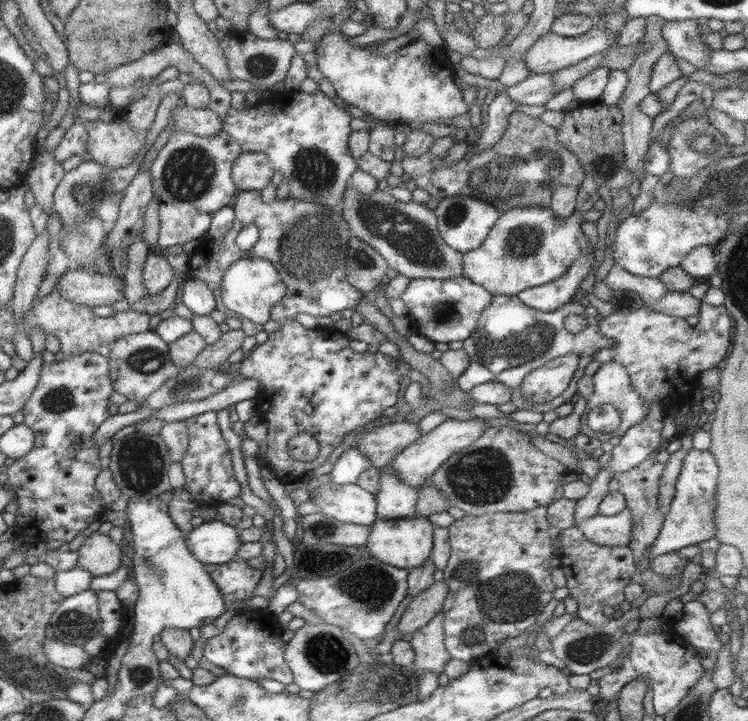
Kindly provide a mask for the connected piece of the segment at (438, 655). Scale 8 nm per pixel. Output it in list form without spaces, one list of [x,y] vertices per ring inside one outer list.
[[[442,608],[426,625],[418,628],[409,639],[414,650],[414,662],[409,666],[411,674],[418,678],[421,671],[433,671],[438,676],[443,665],[450,658],[444,647],[444,632],[442,624],[444,614]]]

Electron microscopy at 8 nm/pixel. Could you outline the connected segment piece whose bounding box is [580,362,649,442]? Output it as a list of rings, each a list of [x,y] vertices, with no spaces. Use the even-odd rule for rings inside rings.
[[[605,362],[592,376],[593,392],[587,400],[584,410],[580,415],[580,433],[589,438],[596,438],[601,442],[609,440],[612,436],[622,435],[627,429],[639,424],[649,412],[649,405],[644,398],[632,387],[630,380],[625,372],[625,368],[619,362]],[[599,404],[612,404],[620,414],[620,424],[612,433],[596,433],[587,427],[587,412]]]

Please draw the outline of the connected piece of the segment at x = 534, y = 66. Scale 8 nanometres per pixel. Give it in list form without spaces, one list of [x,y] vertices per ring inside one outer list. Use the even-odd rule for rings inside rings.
[[[596,27],[581,36],[559,36],[547,32],[535,40],[522,61],[530,73],[551,73],[613,46],[618,35],[605,33]]]

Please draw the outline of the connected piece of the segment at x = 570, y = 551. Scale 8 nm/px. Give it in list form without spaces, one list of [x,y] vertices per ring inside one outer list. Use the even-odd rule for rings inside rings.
[[[571,526],[561,531],[561,548],[559,550],[558,568],[561,568],[568,588],[568,596],[576,600],[576,616],[587,622],[591,626],[602,625],[607,618],[603,616],[601,610],[603,606],[618,607],[624,600],[624,588],[630,582],[631,577],[636,573],[636,566],[632,559],[632,552],[628,546],[599,546],[589,542],[579,528]]]

